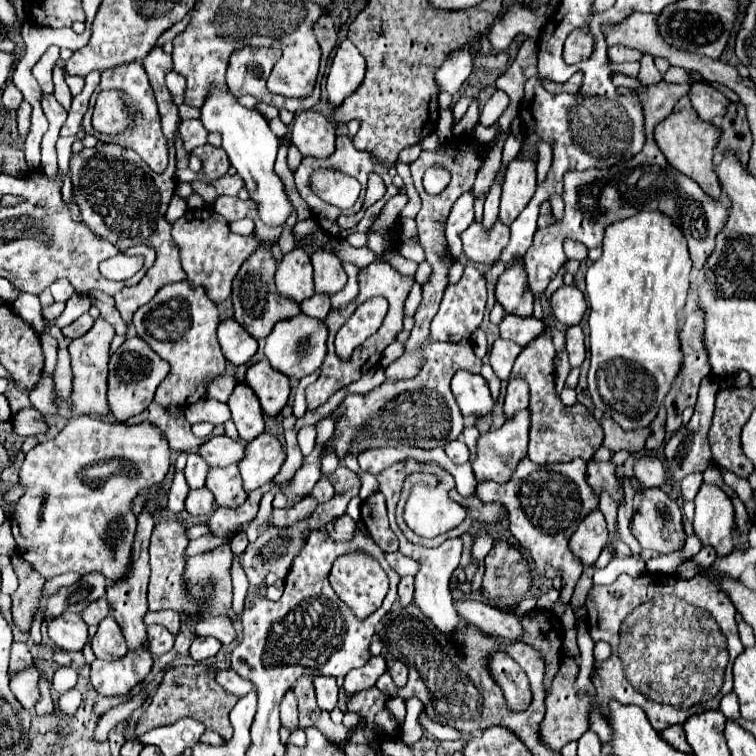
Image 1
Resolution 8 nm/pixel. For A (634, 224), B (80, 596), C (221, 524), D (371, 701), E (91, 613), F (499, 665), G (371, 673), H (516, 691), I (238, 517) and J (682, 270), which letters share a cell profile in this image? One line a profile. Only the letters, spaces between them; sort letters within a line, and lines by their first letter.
A J
B
C I
D
E
F H
G

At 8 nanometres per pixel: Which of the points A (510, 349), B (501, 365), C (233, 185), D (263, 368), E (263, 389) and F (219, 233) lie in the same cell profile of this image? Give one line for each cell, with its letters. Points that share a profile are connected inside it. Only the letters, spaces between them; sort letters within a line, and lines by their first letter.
A B
C
D E
F

